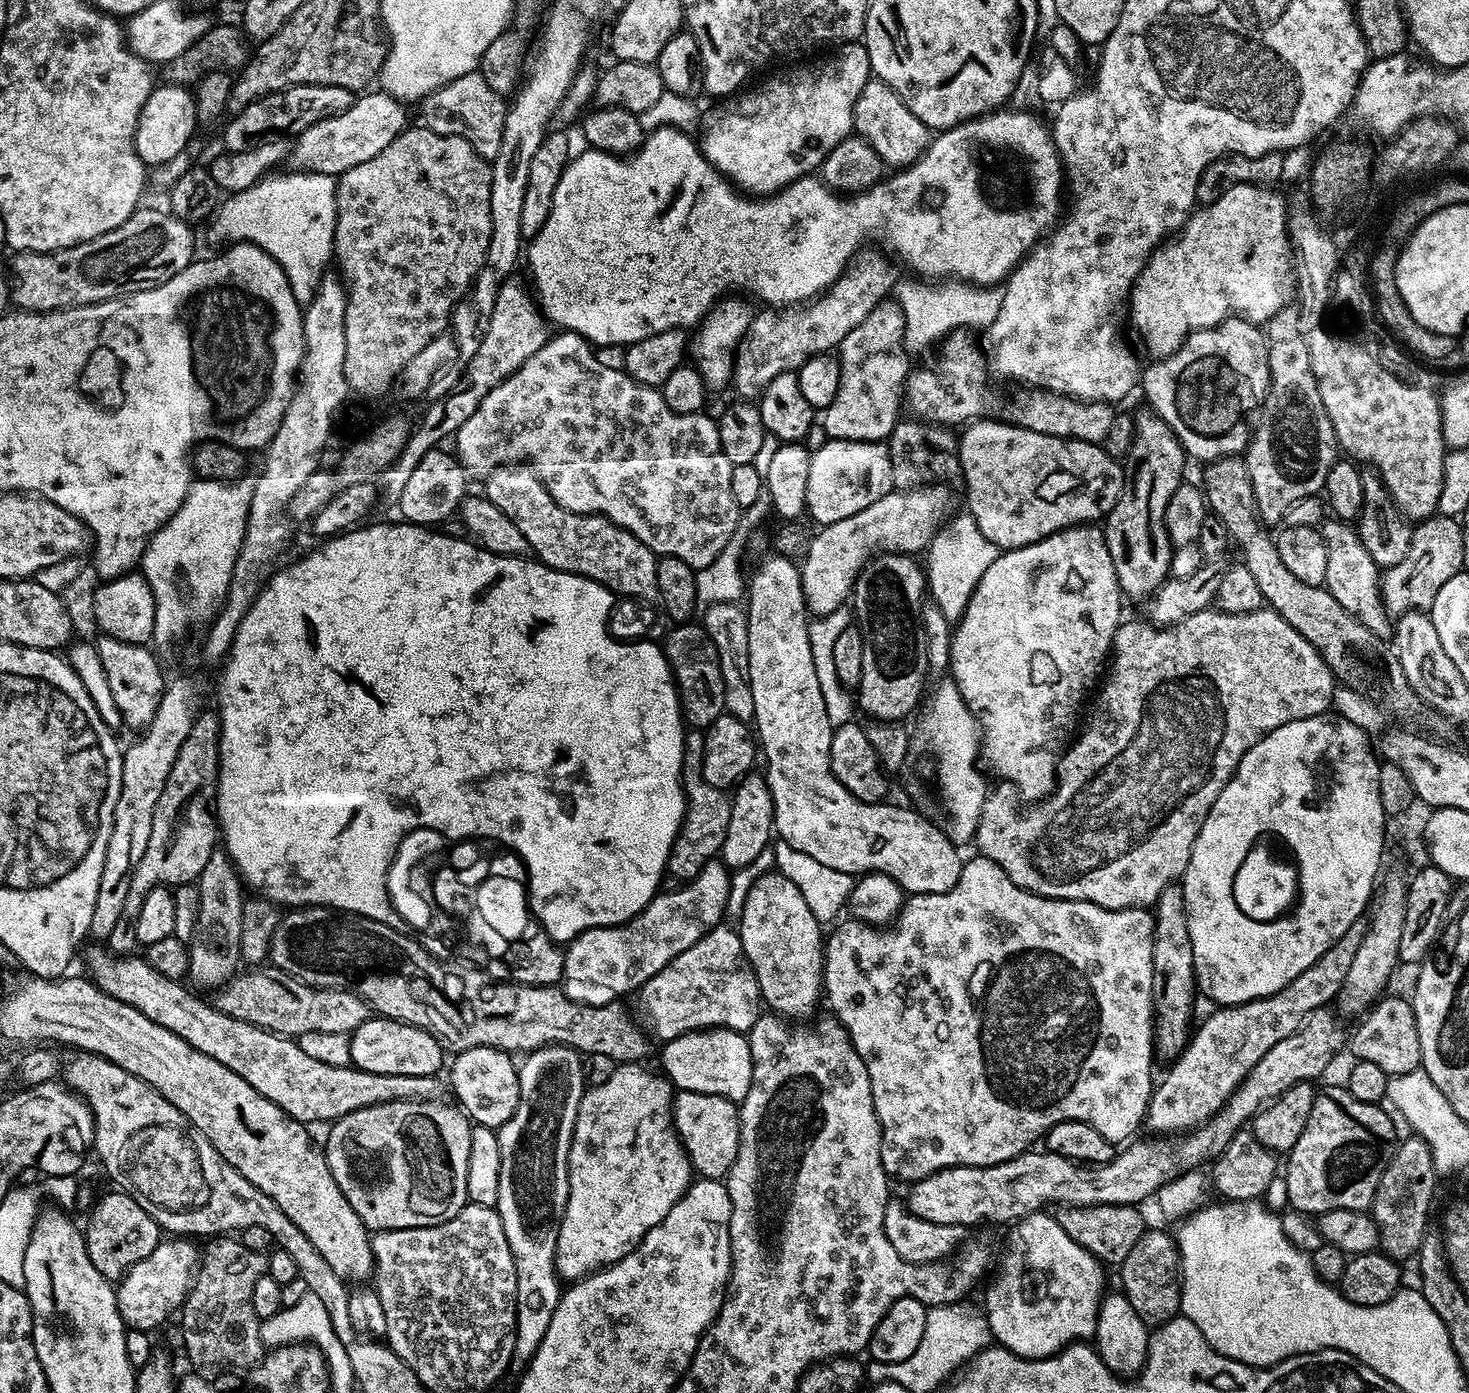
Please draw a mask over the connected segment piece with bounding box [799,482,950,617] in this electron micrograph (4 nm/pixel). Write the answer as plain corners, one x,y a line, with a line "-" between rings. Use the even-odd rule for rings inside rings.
943,483
931,486
890,490
878,502
842,518
842,522
825,524
808,544
808,553
799,569
804,600
813,617
830,614
849,603
852,588
864,565
877,553
923,553
945,523
950,496

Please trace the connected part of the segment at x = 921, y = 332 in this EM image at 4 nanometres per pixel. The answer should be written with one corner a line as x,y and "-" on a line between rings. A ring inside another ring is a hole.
908,278
912,280
899,279
895,285
894,296
897,304
903,310
904,320
904,350
910,356
922,354
928,351
932,344
936,343
940,338
945,339
953,332
980,328
987,329
992,325
995,318
998,318
998,311
1002,310
1002,301
1005,297
1004,285
993,285
991,288
980,289
975,285
966,282
944,282
942,286
928,286
926,282

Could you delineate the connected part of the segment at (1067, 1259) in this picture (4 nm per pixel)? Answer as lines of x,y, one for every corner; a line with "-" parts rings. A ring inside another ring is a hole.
1041,1210
1024,1216
1022,1219
1015,1221
1014,1226
1009,1227
1007,1232
1008,1245
1005,1246
1004,1257
1000,1260
1000,1273
997,1274
996,1281
988,1288
988,1308
986,1307
986,1315
991,1339
995,1341
995,1343
997,1340
997,1342
1004,1347
1001,1349
1028,1360
1040,1360
1047,1356
1054,1356
1063,1351
1068,1345
1077,1342
1091,1341
1096,1335
1096,1323
1098,1322
1100,1301
1103,1300
1106,1295
1106,1289
1104,1289
1105,1265
1097,1260
1096,1257
1089,1254
1085,1248
1078,1246
1078,1242
1074,1242
1074,1238
1070,1238
1070,1234
1066,1234
1066,1230
1062,1230
1062,1226
1056,1220
1055,1215
1049,1214
1047,1211

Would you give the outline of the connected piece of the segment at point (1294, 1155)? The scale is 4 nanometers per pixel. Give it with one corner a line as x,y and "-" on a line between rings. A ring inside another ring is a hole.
1332,1088
1332,1096
1338,1098
1352,1116
1306,1118
1302,1135
1287,1153
1288,1169
1282,1172
1289,1205
1305,1214
1371,1209
1374,1190
1378,1190
1378,1182
1382,1182
1382,1174
1396,1153
1397,1121
1392,1121
1380,1104
1358,1102
1347,1088

